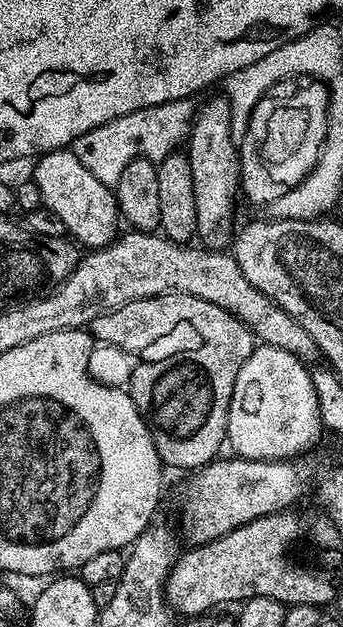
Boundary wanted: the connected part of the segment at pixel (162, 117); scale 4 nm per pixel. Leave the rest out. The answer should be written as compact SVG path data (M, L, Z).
M185 98L140 108L84 132L84 136L72 143L72 149L76 160L80 160L80 164L84 164L84 168L88 168L88 172L92 172L100 184L112 188L120 180L120 172L124 172L134 158L148 158L157 164L175 153L185 143L195 113L195 103Z

